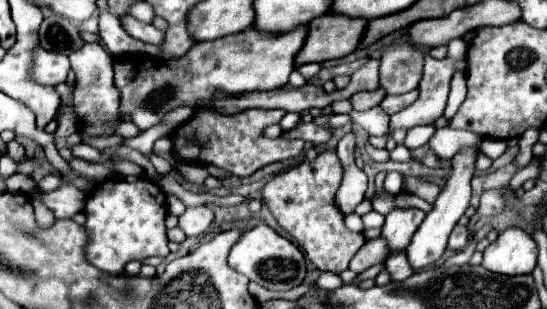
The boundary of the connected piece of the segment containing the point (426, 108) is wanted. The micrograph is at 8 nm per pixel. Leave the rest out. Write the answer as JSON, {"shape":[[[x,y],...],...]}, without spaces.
{"shape":[[[456,38],[456,40],[450,40],[448,42],[448,56],[444,58],[444,60],[436,60],[436,58],[432,58],[430,54],[426,54],[424,56],[424,76],[422,76],[422,80],[420,80],[420,86],[418,86],[418,90],[420,90],[420,98],[414,102],[414,104],[410,104],[408,108],[404,108],[404,110],[400,110],[400,112],[396,112],[394,116],[392,116],[392,128],[412,128],[412,126],[422,126],[422,124],[432,124],[436,118],[440,118],[442,116],[442,112],[444,112],[444,108],[446,108],[446,100],[448,100],[448,92],[450,92],[450,80],[452,80],[452,74],[454,74],[454,62],[458,62],[458,60],[462,60],[464,56],[466,56],[466,42],[464,40],[460,40],[460,38]]]}

